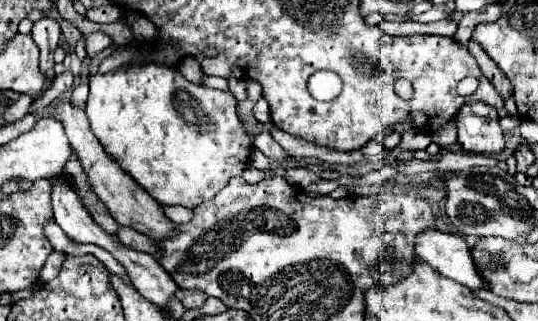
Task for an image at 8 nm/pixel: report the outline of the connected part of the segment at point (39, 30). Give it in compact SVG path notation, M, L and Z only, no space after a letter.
M48 17L34 23L32 39L40 49L40 71L46 79L54 79L54 51L60 43L60 25L58 21L52 21Z

